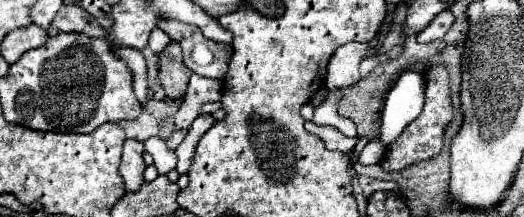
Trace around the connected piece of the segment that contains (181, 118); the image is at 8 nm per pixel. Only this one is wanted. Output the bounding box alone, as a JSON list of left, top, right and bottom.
[175,74,219,130]

